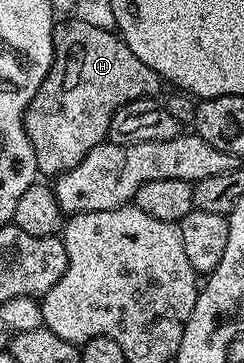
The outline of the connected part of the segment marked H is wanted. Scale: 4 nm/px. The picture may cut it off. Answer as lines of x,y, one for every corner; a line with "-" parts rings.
75,17
66,18
54,26
53,54
53,66
41,82
41,90
33,100
31,109
25,112
25,132
34,150
37,170
42,176
50,177
70,171
91,149
106,142
111,117
122,105
156,96
156,91
163,87
161,76
151,69
151,65
143,65
143,61
139,61
139,57
127,49
120,35
95,29
95,25
87,25
87,21
79,21

